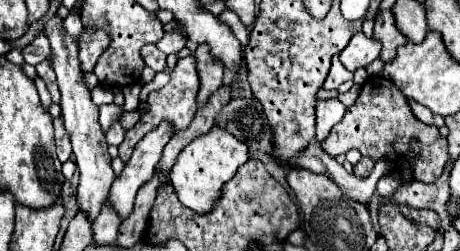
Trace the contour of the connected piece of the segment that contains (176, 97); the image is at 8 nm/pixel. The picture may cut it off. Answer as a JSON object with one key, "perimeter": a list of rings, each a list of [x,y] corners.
{"perimeter":[[[186,56],[186,58],[180,58],[176,62],[176,68],[172,70],[172,76],[170,76],[170,82],[160,88],[160,90],[154,90],[148,94],[148,100],[146,100],[146,108],[140,108],[140,120],[136,122],[134,128],[126,130],[126,136],[124,136],[124,142],[120,144],[120,158],[124,162],[128,162],[134,146],[138,144],[138,140],[148,134],[150,130],[154,130],[160,122],[170,122],[174,132],[180,132],[180,130],[186,130],[188,124],[192,122],[194,114],[196,114],[196,94],[198,94],[198,74],[196,74],[196,62],[192,56]]]}

